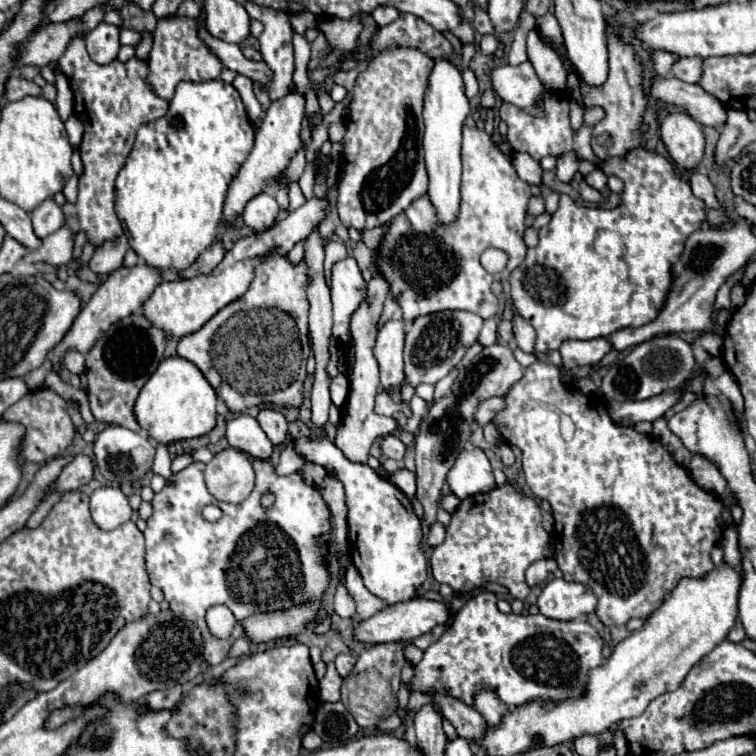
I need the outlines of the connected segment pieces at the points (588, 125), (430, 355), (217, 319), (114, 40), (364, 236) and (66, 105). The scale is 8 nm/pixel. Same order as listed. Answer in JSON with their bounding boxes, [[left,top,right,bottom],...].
[[499,91,605,165],[405,311,483,387],[177,255,309,413],[87,23,119,65],[361,227,385,249],[55,71,73,121]]

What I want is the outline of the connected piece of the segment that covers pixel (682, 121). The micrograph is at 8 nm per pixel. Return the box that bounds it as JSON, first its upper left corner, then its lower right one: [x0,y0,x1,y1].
[661,113,705,171]

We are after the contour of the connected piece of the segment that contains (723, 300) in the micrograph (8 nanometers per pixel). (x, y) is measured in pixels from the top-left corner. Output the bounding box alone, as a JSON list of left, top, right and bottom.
[713,267,745,317]

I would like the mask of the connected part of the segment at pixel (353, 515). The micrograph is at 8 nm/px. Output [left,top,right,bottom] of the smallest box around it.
[295,437,427,605]

